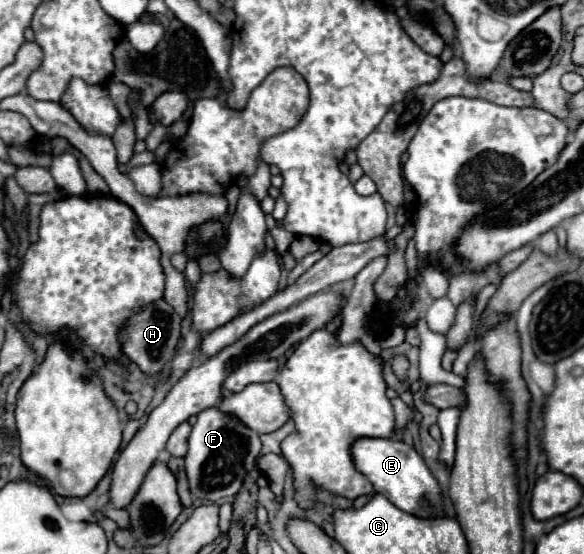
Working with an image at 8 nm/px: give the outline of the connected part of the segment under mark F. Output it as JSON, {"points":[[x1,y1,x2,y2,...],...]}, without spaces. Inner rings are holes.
{"points":[[207,408,197,414,197,424,189,436,189,450,185,454,185,472,189,490,195,500,217,502,225,496,235,496,243,484,247,472,255,466,261,452,259,434,245,428,233,416,221,416,217,408]]}

